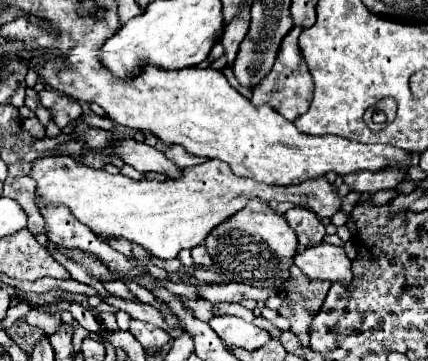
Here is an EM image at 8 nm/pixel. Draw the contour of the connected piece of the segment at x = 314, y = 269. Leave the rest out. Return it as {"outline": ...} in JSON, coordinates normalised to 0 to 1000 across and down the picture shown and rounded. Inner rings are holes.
{"outline":[[[766,670],[715,687],[706,704],[696,698],[687,709],[687,731],[720,770],[734,770],[734,776],[766,776],[766,781],[794,781],[794,787],[818,787],[822,776],[818,715],[808,709],[804,687],[790,687]]]}

